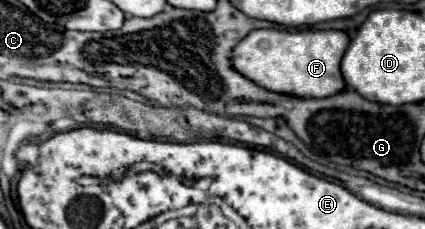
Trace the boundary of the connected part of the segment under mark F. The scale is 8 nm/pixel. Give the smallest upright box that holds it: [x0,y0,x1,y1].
[233,28,349,98]

